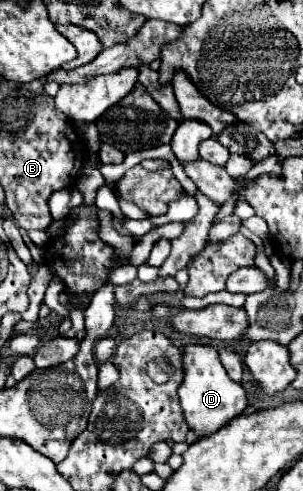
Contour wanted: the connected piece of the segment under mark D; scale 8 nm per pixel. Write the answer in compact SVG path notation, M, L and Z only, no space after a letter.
M187 343L181 347L183 351L183 381L179 385L179 401L185 411L185 419L189 427L201 437L215 433L219 427L227 425L235 415L239 415L247 407L247 395L241 383L229 381L225 373L219 353L213 345Z

